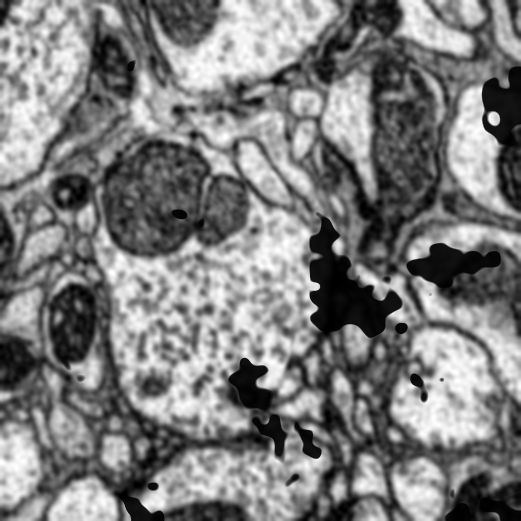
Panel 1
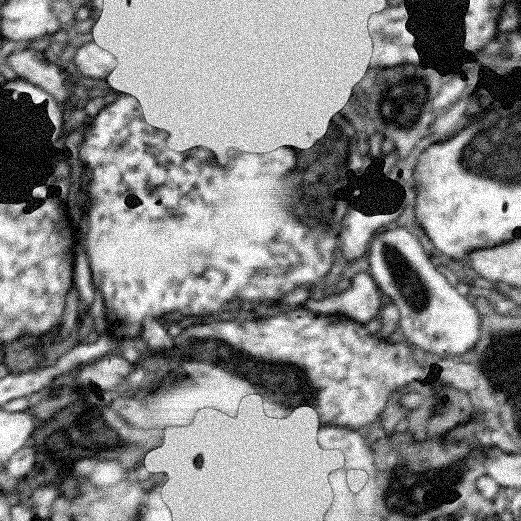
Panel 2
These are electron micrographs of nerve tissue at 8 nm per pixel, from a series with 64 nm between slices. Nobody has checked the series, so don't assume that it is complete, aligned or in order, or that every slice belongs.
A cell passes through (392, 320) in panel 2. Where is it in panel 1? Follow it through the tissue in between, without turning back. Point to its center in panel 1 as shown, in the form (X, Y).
(304, 103)

